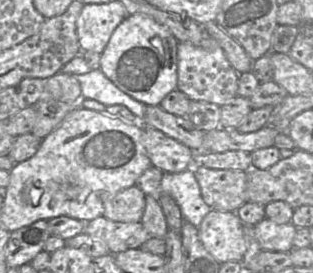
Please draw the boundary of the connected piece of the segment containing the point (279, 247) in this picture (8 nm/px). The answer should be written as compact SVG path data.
M264 218L254 225L254 233L262 250L273 252L290 252L297 227L291 222L278 224Z

